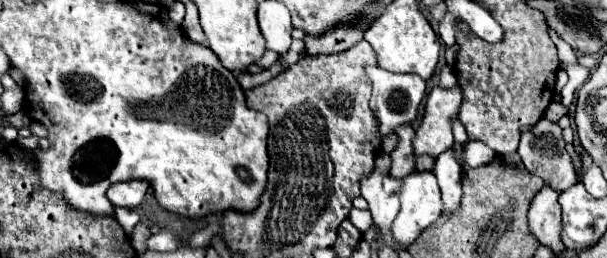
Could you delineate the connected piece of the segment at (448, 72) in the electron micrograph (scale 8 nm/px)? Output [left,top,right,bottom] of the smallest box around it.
[440,64,456,87]

